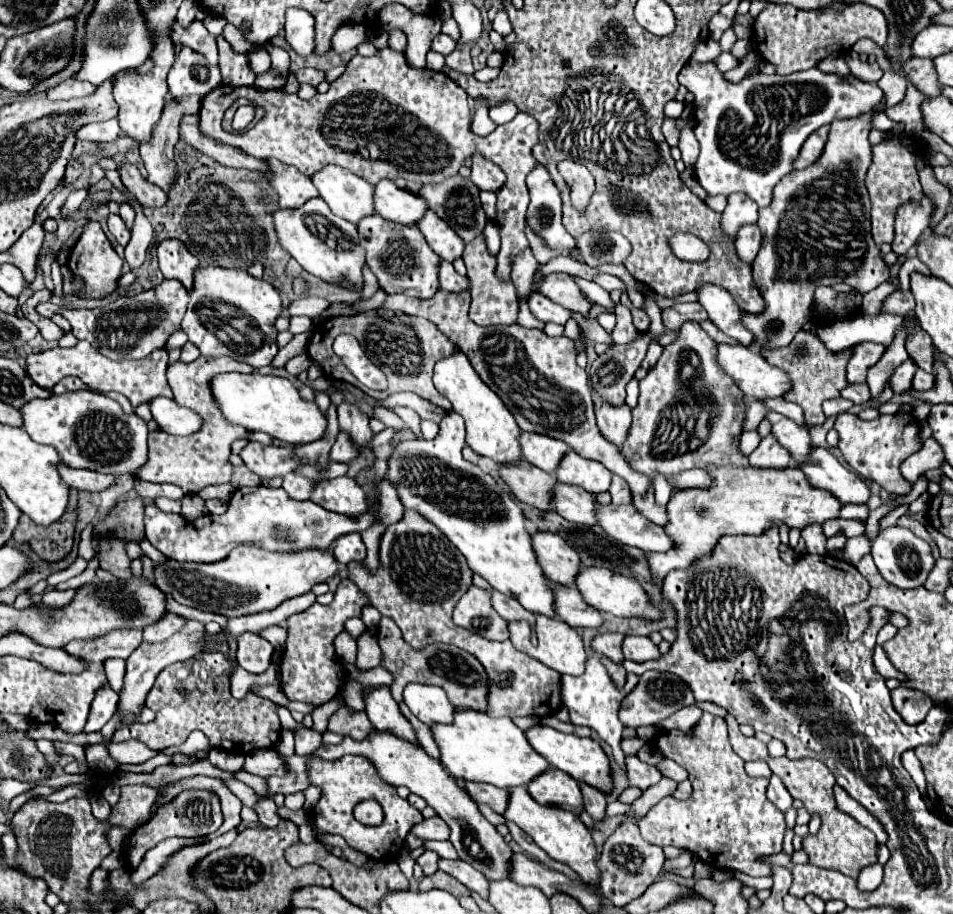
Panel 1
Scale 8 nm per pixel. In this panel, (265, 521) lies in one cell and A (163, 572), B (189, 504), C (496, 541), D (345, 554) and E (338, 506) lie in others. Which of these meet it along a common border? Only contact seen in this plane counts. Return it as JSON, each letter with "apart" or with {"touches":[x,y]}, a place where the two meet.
{"A":{"touches":[250,544]},"B":{"touches":[192,519]},"C":{"touches":[397,492]},"D":{"touches":[342,535]},"E":{"touches":[337,512]}}

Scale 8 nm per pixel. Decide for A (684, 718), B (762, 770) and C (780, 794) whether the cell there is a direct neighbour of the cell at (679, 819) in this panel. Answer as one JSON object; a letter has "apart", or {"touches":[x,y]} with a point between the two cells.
{"A":{"touches":[681,730]},"B":{"touches":[752,776]},"C":{"touches":[770,799]}}

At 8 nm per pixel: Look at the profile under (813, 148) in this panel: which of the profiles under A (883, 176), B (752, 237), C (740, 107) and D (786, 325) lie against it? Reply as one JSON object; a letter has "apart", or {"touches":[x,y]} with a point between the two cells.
{"A":"apart","B":"apart","C":{"touches":[804,142]},"D":{"touches":[817,158]}}

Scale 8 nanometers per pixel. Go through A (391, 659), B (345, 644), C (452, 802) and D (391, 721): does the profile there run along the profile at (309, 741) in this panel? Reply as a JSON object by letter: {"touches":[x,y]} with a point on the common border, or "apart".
{"A":"apart","B":"apart","C":{"touches":[316,749]},"D":"apart"}

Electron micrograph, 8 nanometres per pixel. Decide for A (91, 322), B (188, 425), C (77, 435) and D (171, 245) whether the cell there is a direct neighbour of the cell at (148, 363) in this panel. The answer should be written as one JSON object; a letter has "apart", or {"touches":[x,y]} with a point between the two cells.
{"A":{"touches":[117,359]},"B":{"touches":[160,396]},"C":{"touches":[97,391]},"D":"apart"}

